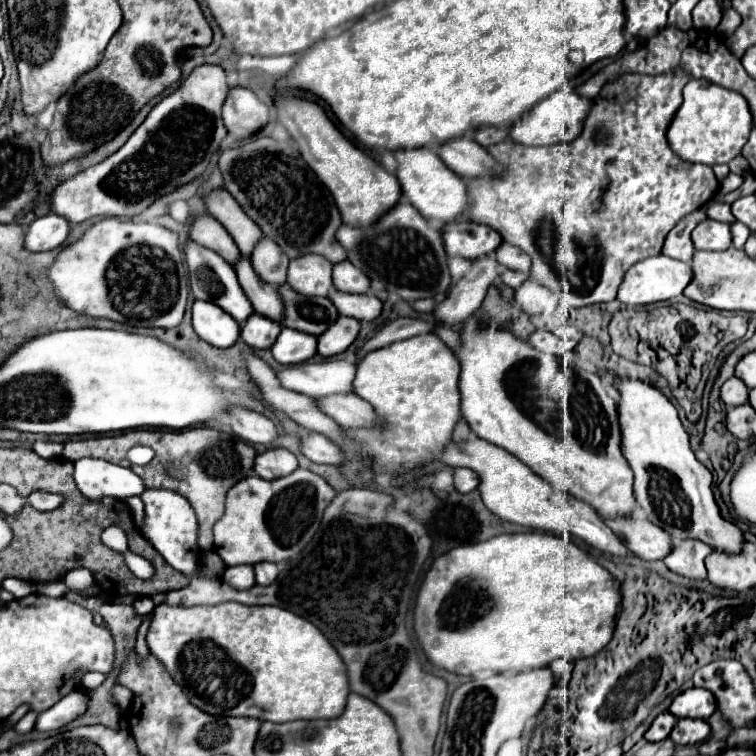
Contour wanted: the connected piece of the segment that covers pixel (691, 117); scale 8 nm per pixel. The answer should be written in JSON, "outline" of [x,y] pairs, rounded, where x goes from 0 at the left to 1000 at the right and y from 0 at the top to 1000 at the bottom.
{"outline":[[[913,106],[902,119],[902,127],[905,135],[881,175],[892,204],[897,204],[902,212],[929,214],[937,220],[963,217],[968,209],[974,209],[997,167],[984,127],[937,106]]]}

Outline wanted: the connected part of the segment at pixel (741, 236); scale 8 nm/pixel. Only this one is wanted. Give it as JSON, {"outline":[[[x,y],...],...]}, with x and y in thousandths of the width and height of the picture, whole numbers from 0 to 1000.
{"outline":[[[981,294],[968,296],[968,320],[974,328],[984,328],[984,320],[989,317],[989,312],[992,312],[989,299],[984,299]]]}

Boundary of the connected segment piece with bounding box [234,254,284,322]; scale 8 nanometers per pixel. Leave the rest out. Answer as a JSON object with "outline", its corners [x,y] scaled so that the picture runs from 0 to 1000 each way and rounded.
{"outline":[[[317,339],[310,349],[310,357],[315,362],[317,378],[325,384],[325,394],[331,394],[331,402],[336,410],[352,421],[360,421],[365,426],[373,426],[373,394],[365,386],[365,378],[357,378],[354,373],[347,373],[341,362],[336,362],[336,354],[331,352],[328,339]]]}

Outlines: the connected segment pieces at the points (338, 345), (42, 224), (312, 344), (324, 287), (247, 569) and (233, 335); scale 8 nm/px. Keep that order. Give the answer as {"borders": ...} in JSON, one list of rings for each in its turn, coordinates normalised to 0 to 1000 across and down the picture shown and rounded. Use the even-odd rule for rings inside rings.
{"borders":[[[[450,418],[447,426],[442,426],[442,431],[437,431],[437,437],[431,437],[431,442],[421,444],[421,468],[444,471],[444,468],[455,466],[474,444],[474,437],[476,437],[474,423]]],[[[74,283],[45,291],[32,310],[32,328],[40,333],[61,333],[77,328],[93,307],[93,294]]],[[[373,434],[357,463],[362,474],[376,484],[397,481],[418,468],[418,447],[413,442],[399,442],[394,437]]],[[[423,336],[389,341],[381,352],[381,376],[405,392],[434,392],[439,381],[439,349]]],[[[304,749],[304,751],[296,754],[294,765],[304,775],[310,775],[315,780],[325,780],[325,778],[339,772],[339,767],[336,767],[336,751],[333,749]]],[[[259,397],[254,405],[254,431],[259,442],[286,460],[302,460],[312,455],[317,444],[317,431],[299,415],[291,405],[280,399]]]]}

